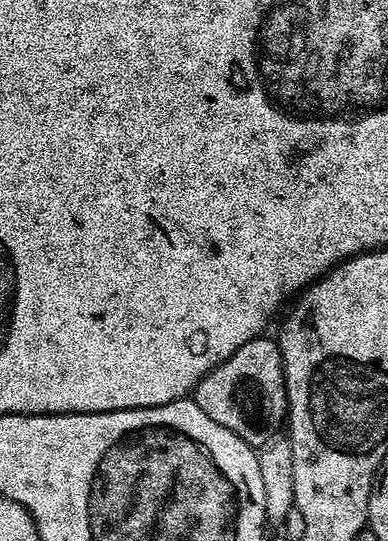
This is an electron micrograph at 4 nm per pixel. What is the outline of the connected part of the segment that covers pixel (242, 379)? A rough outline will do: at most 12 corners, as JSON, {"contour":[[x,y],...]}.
{"contour":[[273,338],[240,345],[194,386],[212,421],[261,449],[288,419]]}

